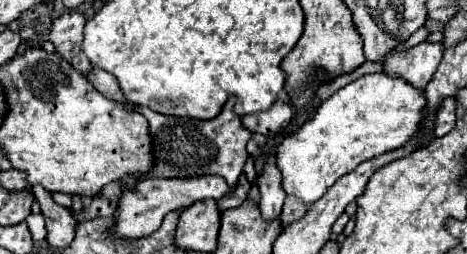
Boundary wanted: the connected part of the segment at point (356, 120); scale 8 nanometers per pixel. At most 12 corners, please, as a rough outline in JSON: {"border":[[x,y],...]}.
{"border":[[385,70],[319,104],[277,146],[283,190],[317,202],[405,146],[425,90]]}

